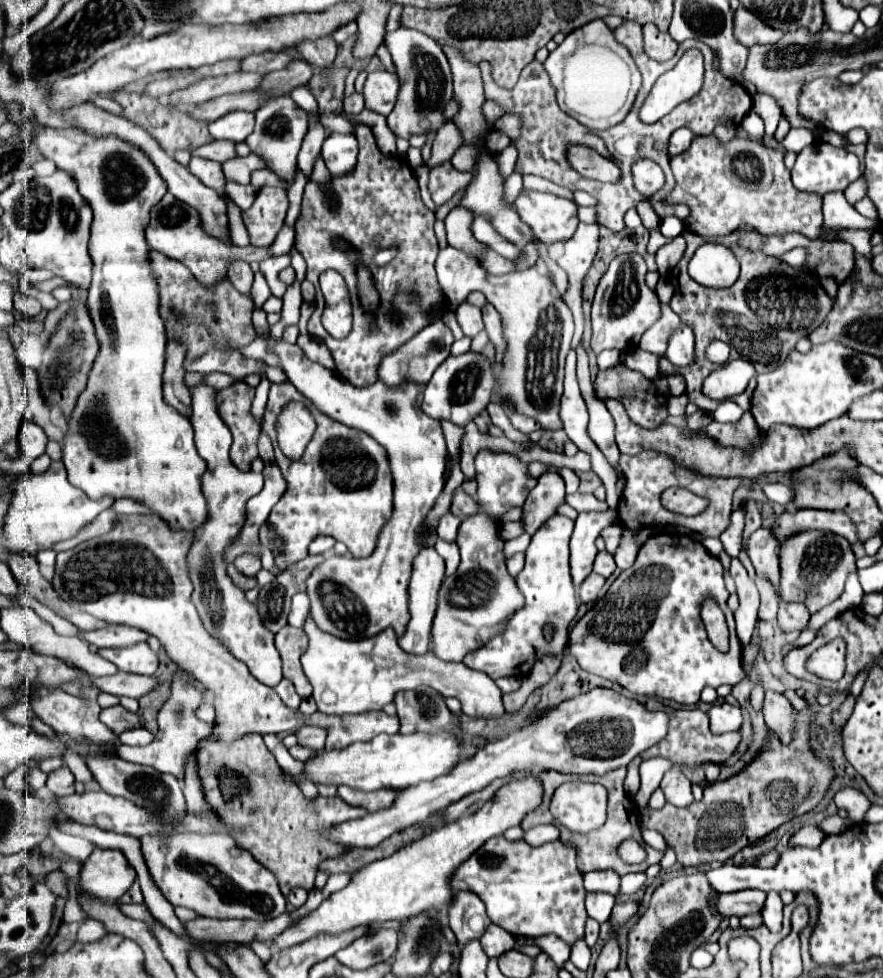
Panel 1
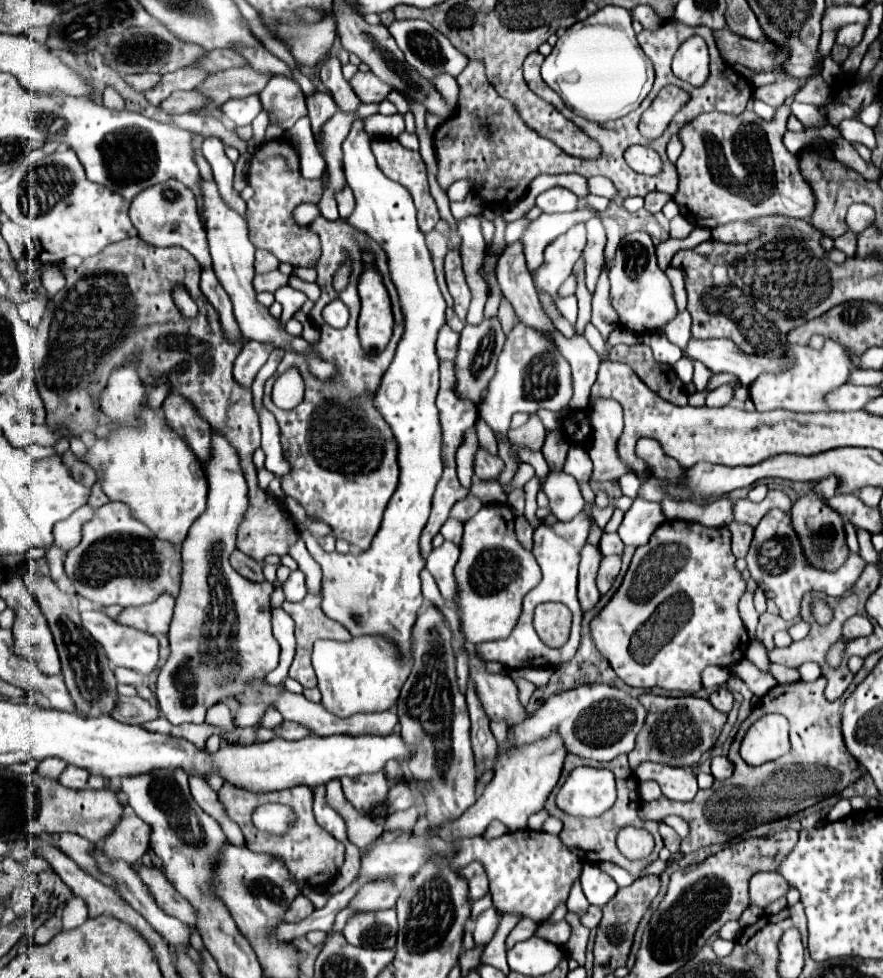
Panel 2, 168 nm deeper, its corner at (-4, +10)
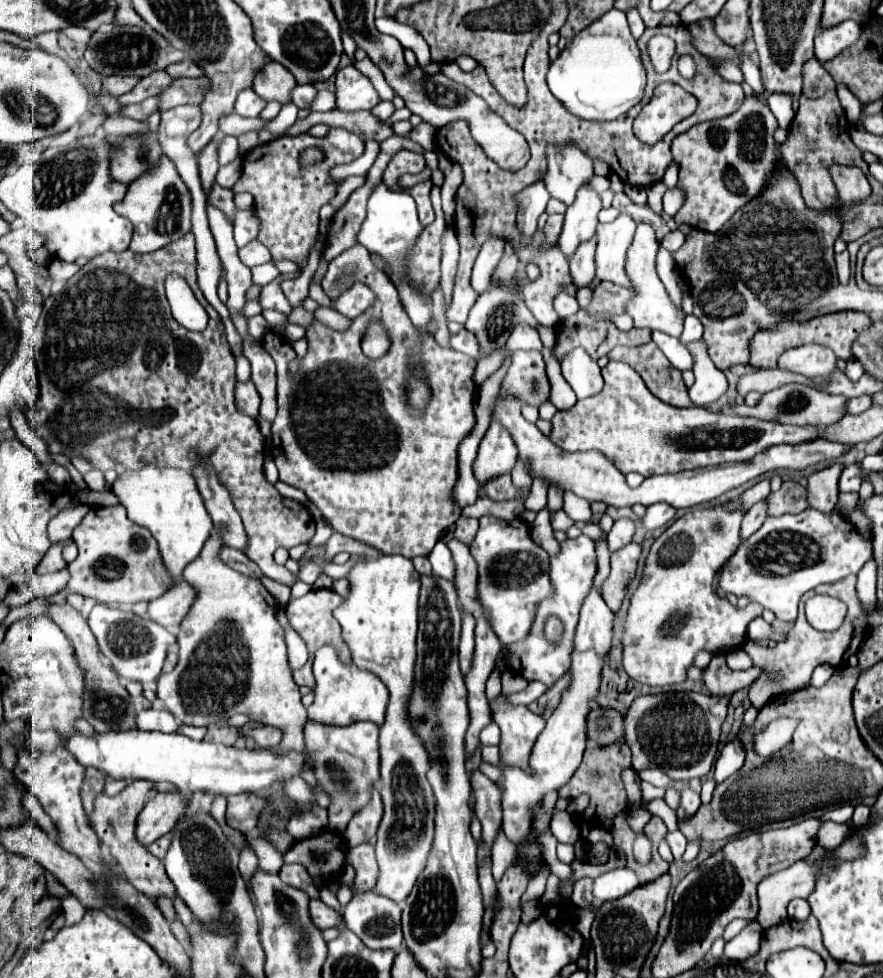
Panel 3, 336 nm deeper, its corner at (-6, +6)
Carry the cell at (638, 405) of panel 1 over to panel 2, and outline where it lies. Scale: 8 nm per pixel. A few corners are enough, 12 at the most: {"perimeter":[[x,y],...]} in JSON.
{"perimeter":[[617,344],[609,360],[627,362],[663,400],[687,406],[685,384],[649,346]]}

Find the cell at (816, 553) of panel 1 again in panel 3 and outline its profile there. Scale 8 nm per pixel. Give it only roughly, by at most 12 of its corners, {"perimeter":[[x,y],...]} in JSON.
{"perimeter":[[833,464],[807,478],[809,508],[831,514],[843,468]]}

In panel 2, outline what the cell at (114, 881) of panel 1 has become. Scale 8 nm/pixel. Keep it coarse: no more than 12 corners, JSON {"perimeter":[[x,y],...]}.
{"perimeter":[[127,806],[105,838],[109,858],[135,866],[149,850],[151,826]]}

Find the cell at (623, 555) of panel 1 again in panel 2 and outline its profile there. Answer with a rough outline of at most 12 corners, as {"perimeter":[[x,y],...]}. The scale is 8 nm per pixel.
{"perimeter":[[635,500],[619,526],[621,540],[643,546],[667,520],[659,502]]}

